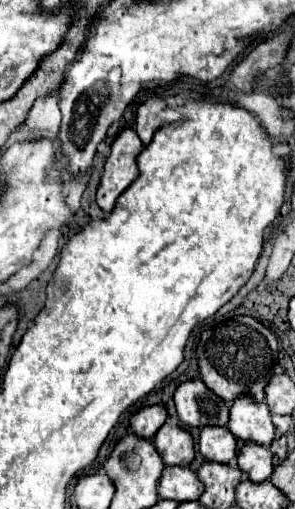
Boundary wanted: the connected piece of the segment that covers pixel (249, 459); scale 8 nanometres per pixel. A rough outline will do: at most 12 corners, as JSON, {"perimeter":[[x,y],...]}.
{"perimeter":[[244,444],[238,468],[252,482],[274,472],[272,454],[260,444]]}

